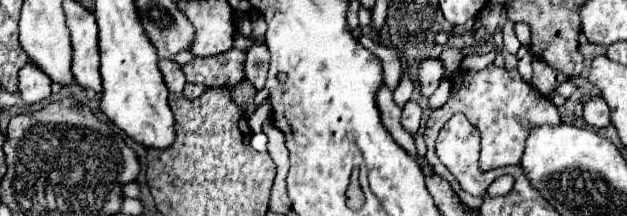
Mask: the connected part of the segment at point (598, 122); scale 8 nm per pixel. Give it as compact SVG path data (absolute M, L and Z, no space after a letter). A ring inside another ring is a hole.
M592 98L590 102L584 104L584 122L596 128L604 128L610 126L610 108L602 98Z

